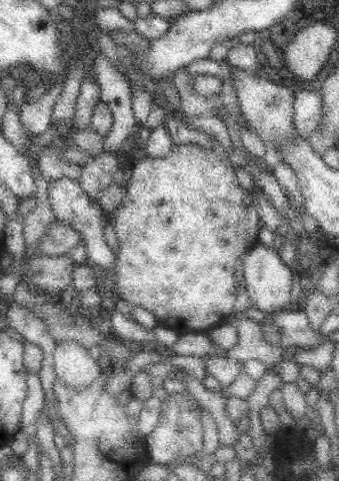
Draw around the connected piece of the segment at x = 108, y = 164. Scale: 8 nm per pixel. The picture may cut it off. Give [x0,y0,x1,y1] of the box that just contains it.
[77,152,116,199]

